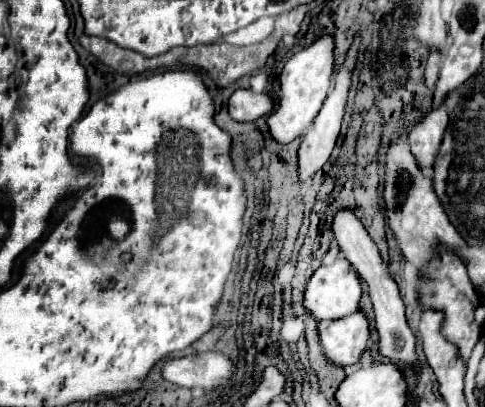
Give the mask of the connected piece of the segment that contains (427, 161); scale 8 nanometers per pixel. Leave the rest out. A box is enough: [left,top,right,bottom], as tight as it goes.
[409,107,449,173]

